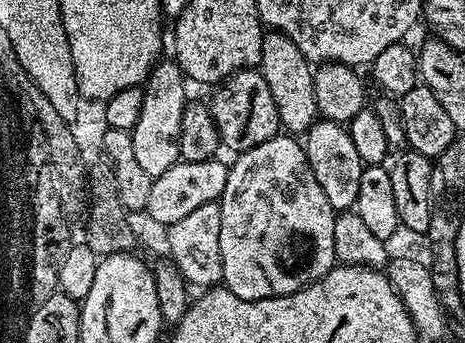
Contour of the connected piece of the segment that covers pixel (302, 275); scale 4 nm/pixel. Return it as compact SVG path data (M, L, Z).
M281 133L270 141L262 141L262 145L254 145L254 149L239 152L233 159L236 160L231 160L226 189L218 200L222 213L223 286L243 299L282 297L300 291L337 266L334 253L337 212L332 210L326 193L322 193L322 185L314 178L303 146L293 136Z

